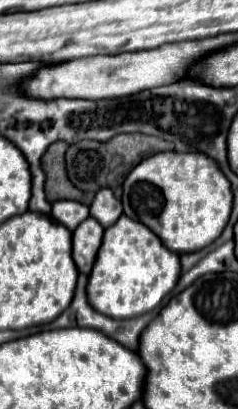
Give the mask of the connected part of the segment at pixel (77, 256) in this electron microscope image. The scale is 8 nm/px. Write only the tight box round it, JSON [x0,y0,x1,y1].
[73,218,105,274]

